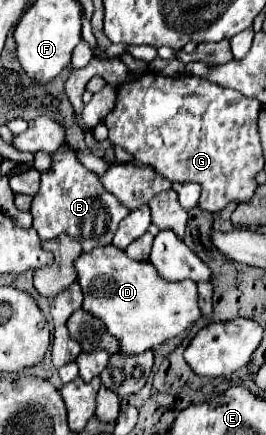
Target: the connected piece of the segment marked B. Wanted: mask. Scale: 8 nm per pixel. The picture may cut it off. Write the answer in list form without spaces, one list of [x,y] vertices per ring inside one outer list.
[[[63,146],[53,154],[53,170],[41,174],[41,190],[33,198],[31,214],[33,228],[41,240],[69,234],[83,246],[83,252],[91,252],[97,246],[111,244],[119,222],[129,214],[129,210],[103,188],[97,174],[83,168],[75,154]]]

